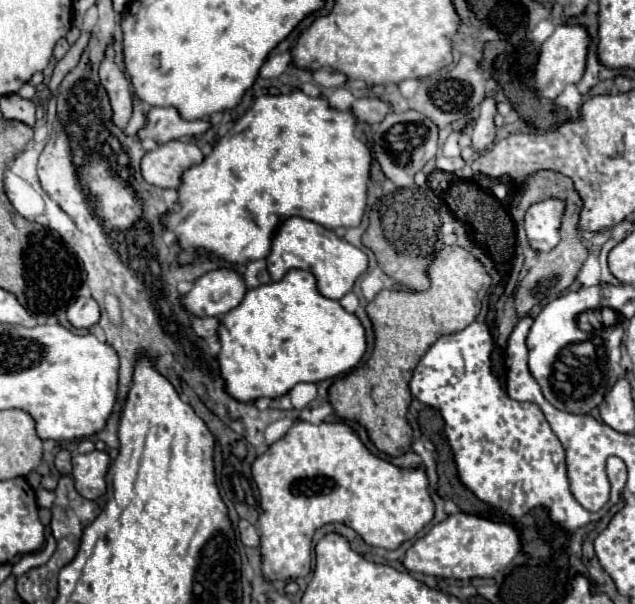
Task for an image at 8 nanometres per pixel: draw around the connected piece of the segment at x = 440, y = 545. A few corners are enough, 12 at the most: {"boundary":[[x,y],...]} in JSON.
{"boundary":[[450,514],[406,552],[438,578],[494,578],[522,552],[504,522]]}

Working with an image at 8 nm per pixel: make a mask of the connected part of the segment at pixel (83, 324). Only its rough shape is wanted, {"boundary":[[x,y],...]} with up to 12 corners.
{"boundary":[[78,298],[68,308],[76,328],[90,328],[100,320],[94,298]]}

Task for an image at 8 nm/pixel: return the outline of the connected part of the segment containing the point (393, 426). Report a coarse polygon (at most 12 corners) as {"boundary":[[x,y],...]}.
{"boundary":[[444,246],[430,288],[382,290],[370,360],[330,386],[378,450],[412,446],[422,354],[476,320],[484,264]]}

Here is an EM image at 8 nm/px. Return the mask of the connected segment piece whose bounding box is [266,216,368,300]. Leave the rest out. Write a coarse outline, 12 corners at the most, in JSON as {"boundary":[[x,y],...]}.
{"boundary":[[292,216],[266,258],[272,280],[310,270],[340,300],[366,272],[360,248]]}

